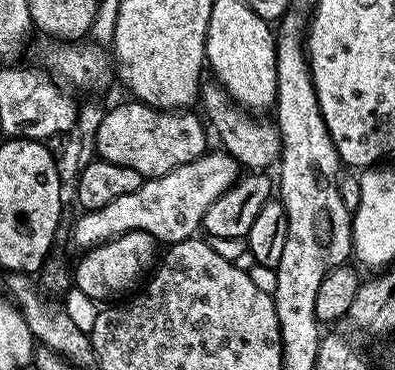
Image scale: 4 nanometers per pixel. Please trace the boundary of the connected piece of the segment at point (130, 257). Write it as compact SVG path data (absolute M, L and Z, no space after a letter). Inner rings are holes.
M129 232L99 246L93 246L82 255L83 259L73 266L73 286L85 292L85 296L96 300L118 299L115 298L118 294L131 289L134 291L140 285L139 277L142 274L147 276L152 273L157 262L155 249L157 249L156 240L153 236L149 236L149 232Z

